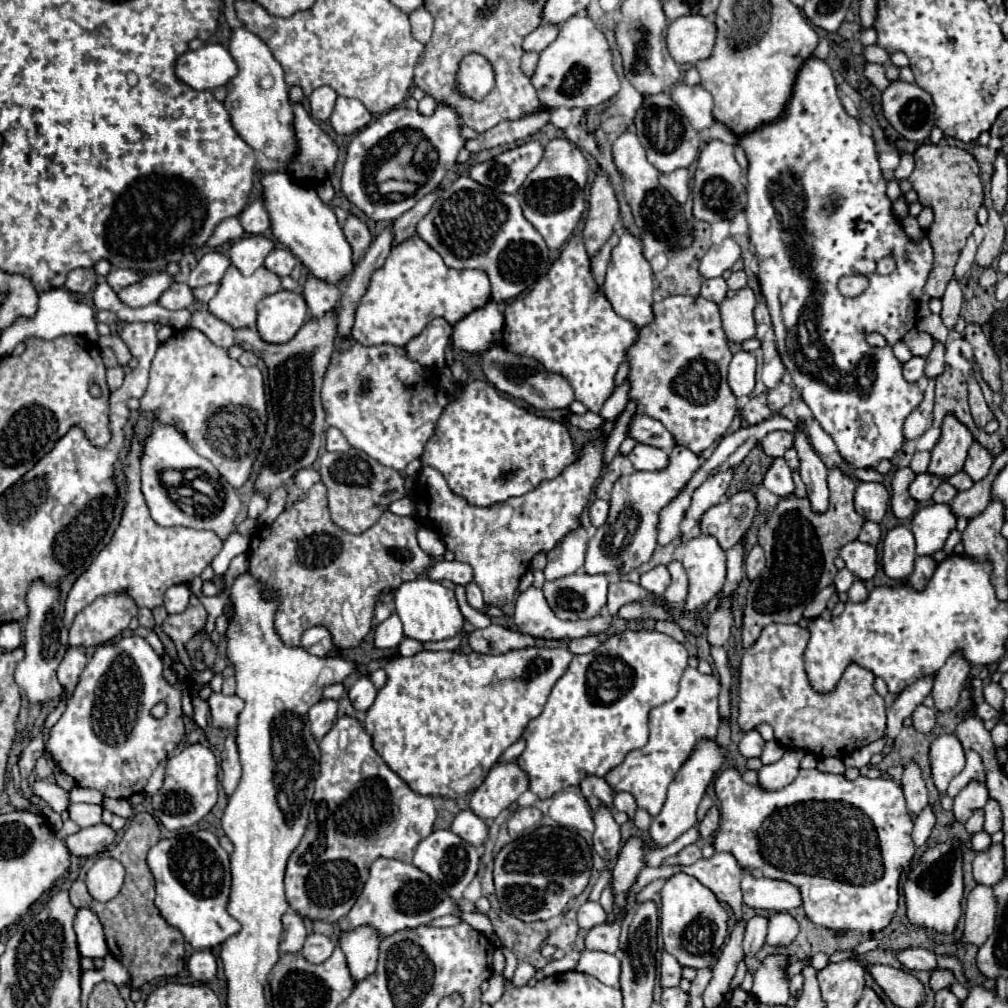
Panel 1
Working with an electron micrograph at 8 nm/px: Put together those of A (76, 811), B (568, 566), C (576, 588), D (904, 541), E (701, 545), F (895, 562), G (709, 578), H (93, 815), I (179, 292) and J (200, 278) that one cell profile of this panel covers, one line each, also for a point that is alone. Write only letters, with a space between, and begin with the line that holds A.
A H
B
C
D F
E G
I
J

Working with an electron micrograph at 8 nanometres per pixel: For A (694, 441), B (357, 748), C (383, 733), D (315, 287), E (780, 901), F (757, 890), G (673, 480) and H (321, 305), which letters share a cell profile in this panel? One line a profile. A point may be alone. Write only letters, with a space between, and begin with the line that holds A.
A
B
C
D H
E F
G

